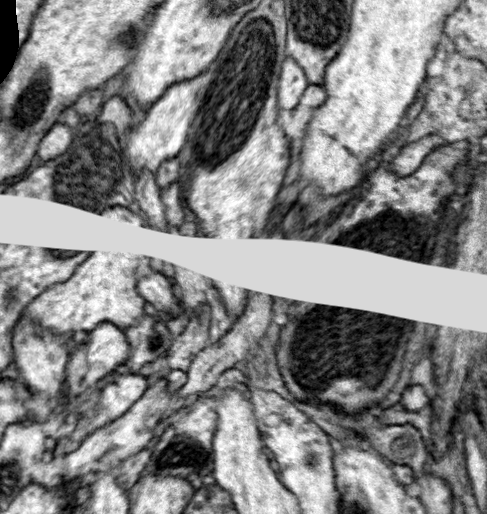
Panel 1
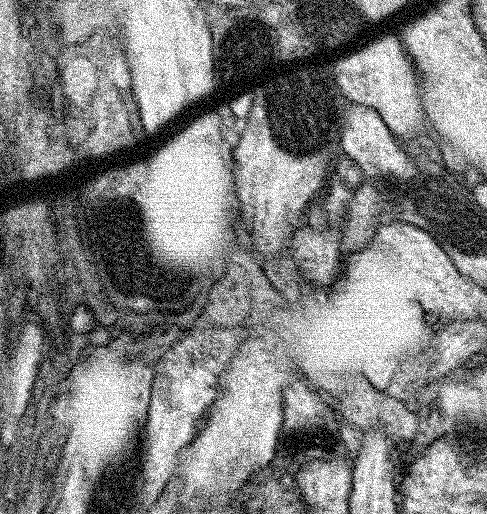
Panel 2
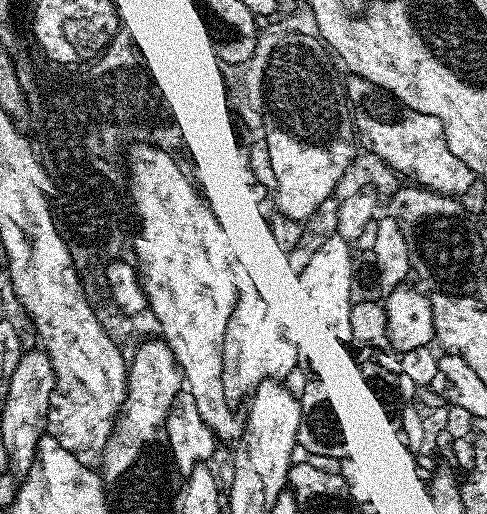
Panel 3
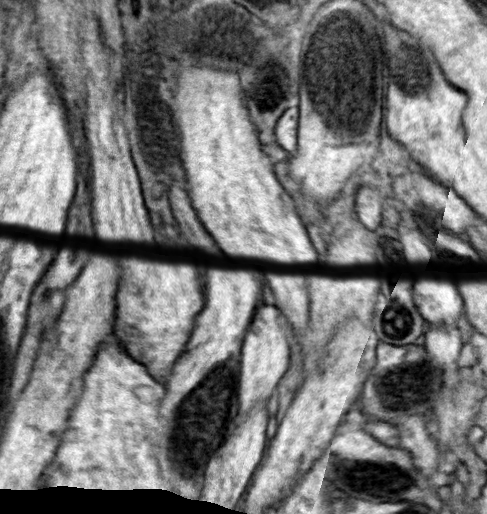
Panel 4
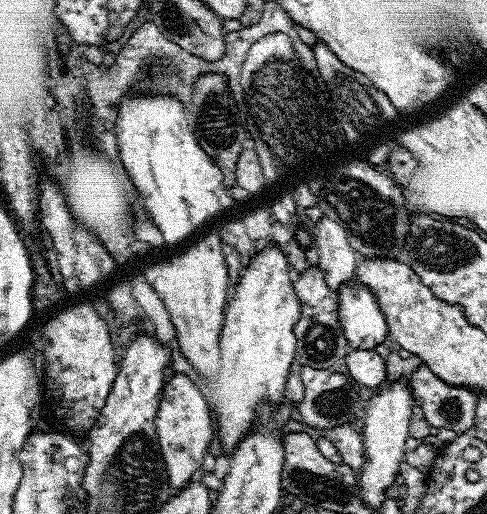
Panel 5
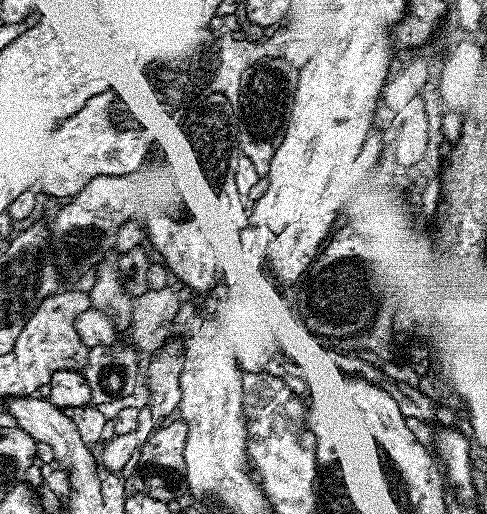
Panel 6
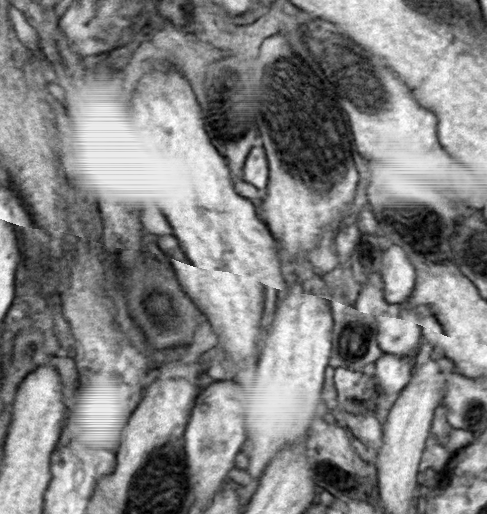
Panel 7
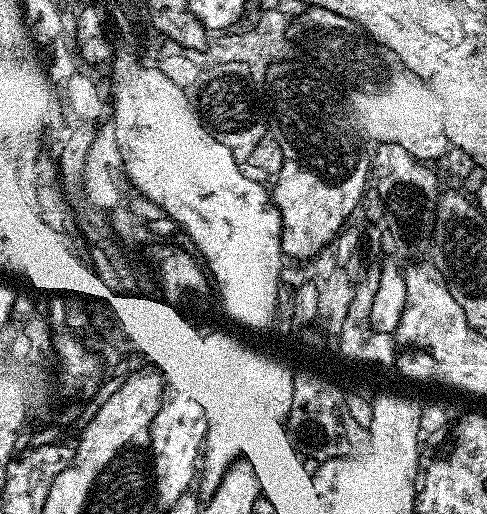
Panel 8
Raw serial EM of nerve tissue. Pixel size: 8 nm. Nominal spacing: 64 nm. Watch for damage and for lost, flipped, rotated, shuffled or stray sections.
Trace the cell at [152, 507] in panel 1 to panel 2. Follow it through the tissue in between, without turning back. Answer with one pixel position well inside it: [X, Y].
[326, 487]

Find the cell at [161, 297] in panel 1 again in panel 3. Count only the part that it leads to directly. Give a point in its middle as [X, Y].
[393, 259]

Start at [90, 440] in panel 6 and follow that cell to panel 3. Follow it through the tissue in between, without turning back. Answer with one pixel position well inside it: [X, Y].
[419, 368]

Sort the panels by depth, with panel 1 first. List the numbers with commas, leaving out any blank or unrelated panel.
1, 2, 6, 8, 7, 5, 4, 3

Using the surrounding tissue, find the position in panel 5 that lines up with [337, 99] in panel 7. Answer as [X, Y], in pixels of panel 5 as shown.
[331, 110]

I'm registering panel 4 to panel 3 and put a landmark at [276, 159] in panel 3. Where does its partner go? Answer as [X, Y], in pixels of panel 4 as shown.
[302, 129]

